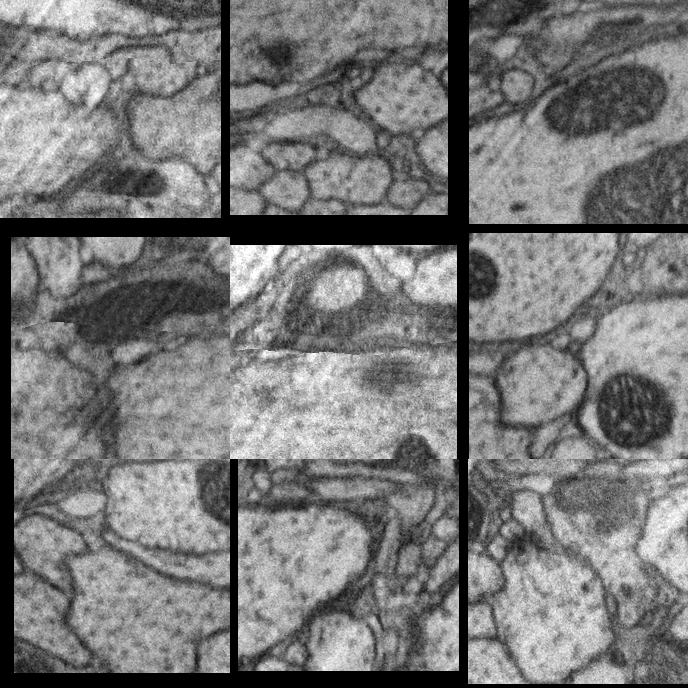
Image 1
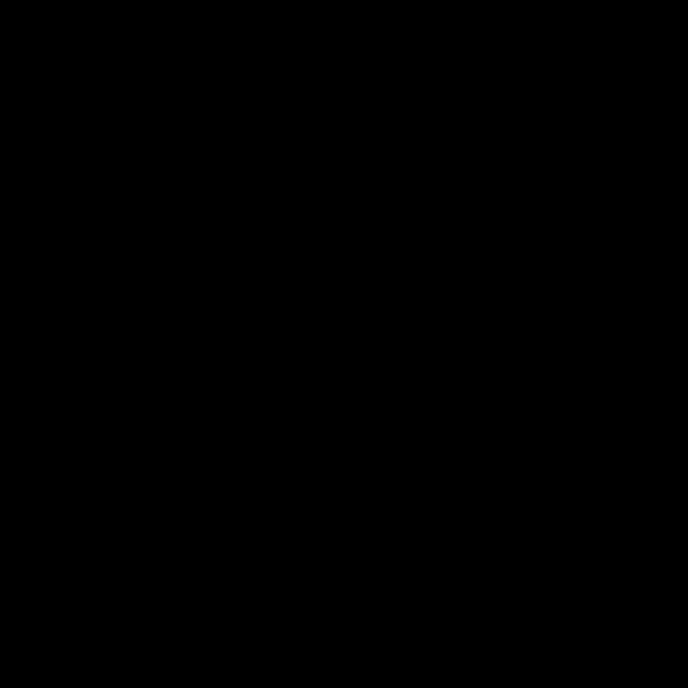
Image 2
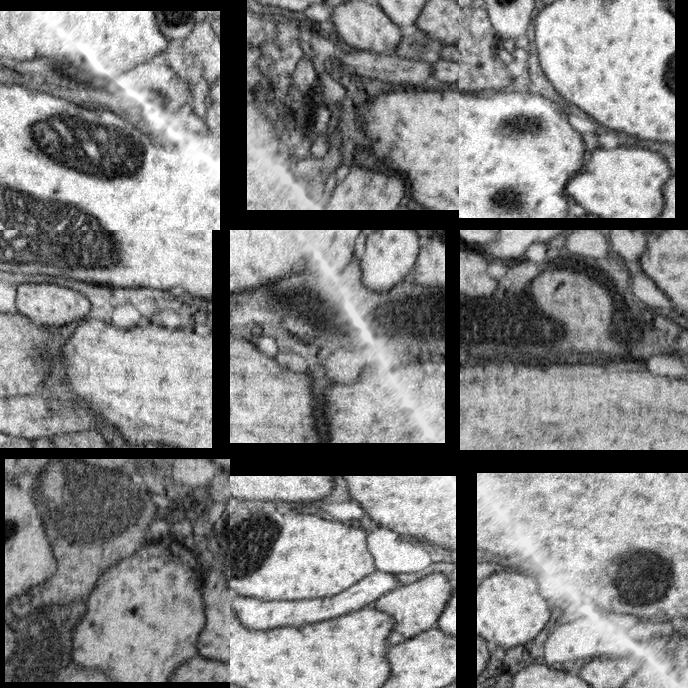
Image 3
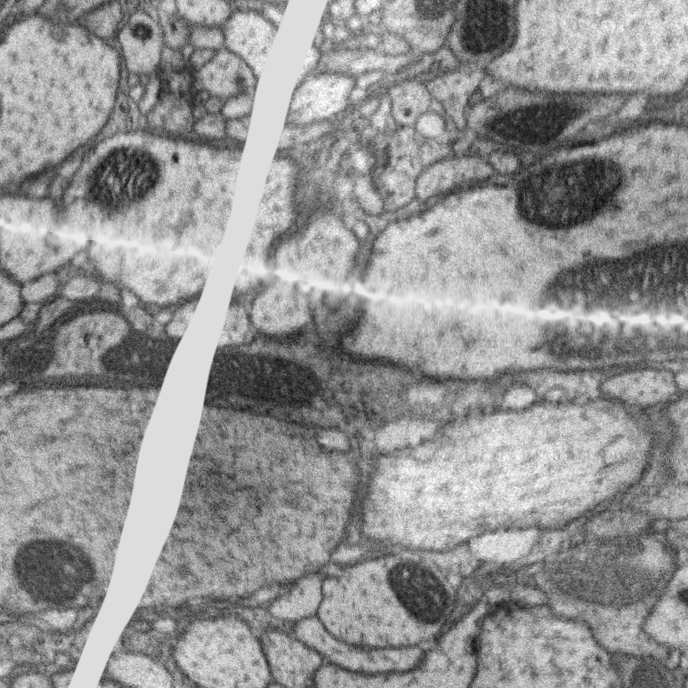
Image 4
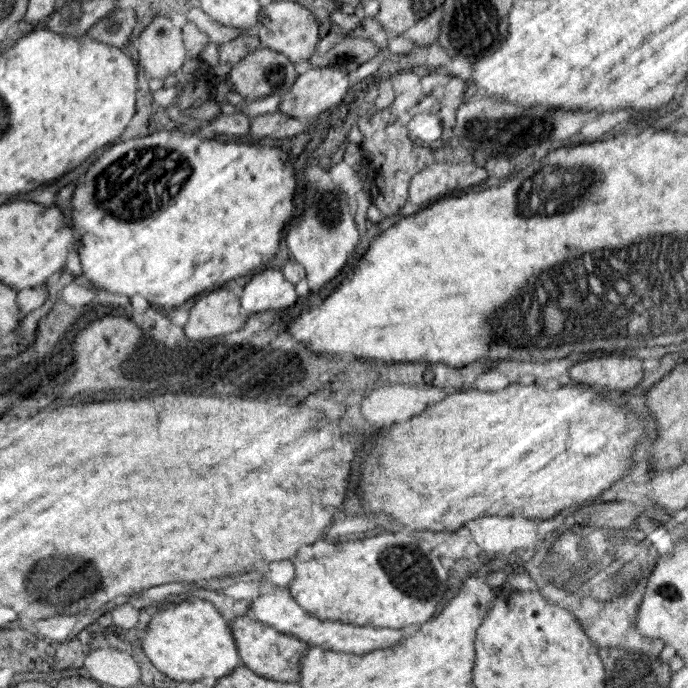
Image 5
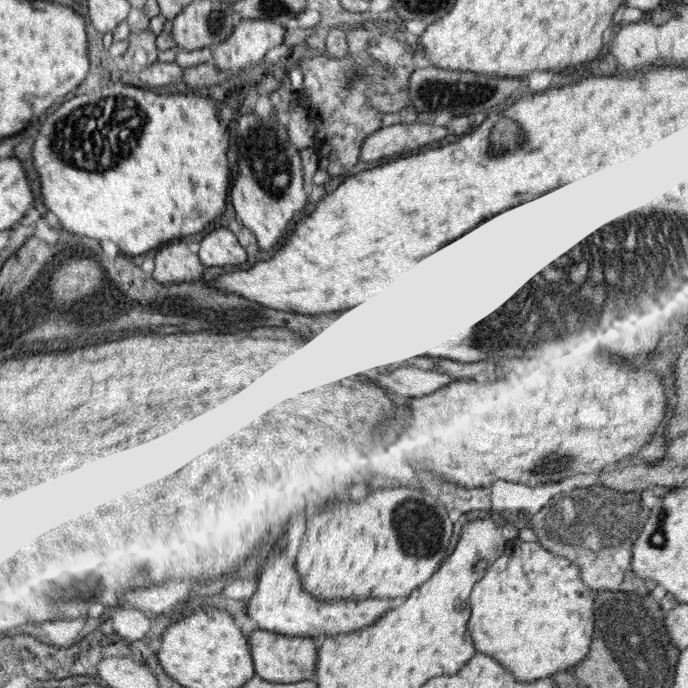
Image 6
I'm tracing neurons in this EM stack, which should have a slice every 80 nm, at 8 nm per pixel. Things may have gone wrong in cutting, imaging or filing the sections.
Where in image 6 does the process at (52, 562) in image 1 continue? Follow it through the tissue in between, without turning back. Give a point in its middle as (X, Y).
(293, 661)

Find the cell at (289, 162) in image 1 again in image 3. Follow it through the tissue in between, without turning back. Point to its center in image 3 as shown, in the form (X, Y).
(609, 675)

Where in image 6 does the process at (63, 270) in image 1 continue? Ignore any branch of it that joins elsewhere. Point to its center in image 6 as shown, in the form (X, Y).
(223, 249)

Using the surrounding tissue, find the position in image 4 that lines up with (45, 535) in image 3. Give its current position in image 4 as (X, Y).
(647, 600)

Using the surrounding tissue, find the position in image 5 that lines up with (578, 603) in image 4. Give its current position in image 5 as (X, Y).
(557, 597)

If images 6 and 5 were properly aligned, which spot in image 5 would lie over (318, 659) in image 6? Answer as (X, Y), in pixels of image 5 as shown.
(316, 665)

